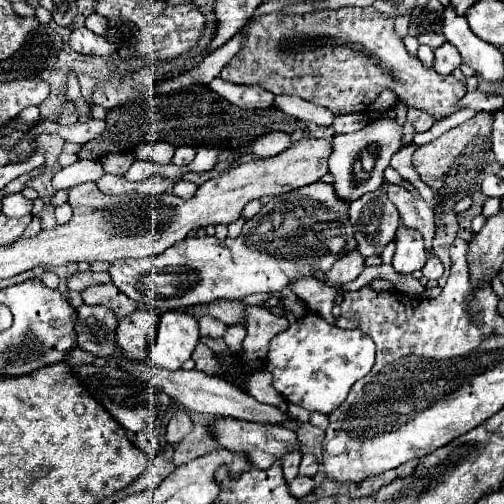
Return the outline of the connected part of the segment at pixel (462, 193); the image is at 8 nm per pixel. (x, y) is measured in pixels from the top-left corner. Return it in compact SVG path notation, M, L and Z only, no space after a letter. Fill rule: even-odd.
M477 113L469 121L449 129L447 133L433 139L431 143L419 145L417 151L413 153L413 167L421 175L421 181L427 183L439 197L437 207L433 209L435 225L437 225L437 233L433 239L433 253L445 265L445 273L439 279L439 287L445 285L445 279L449 275L449 267L451 267L449 245L455 241L457 229L459 229L453 207L459 199L471 195L481 185L485 173L495 165L495 157L491 153L491 131L493 131L493 113ZM461 153L463 153L463 159L459 159Z

